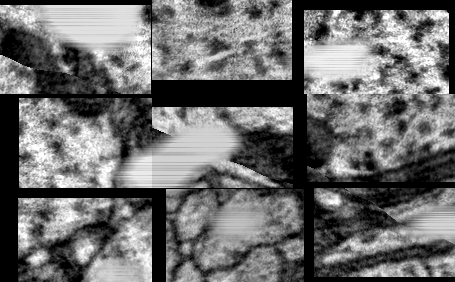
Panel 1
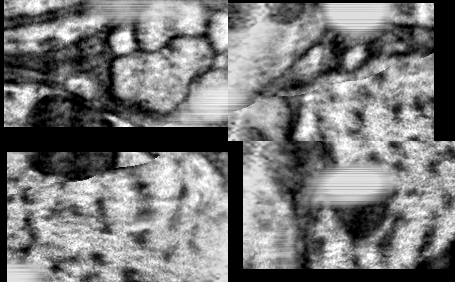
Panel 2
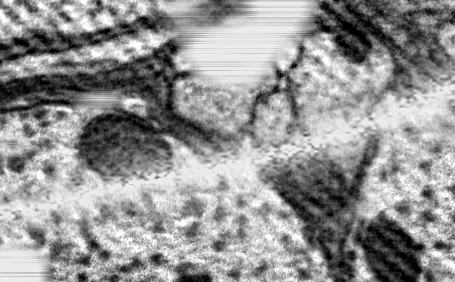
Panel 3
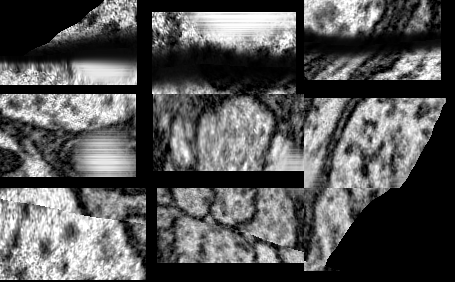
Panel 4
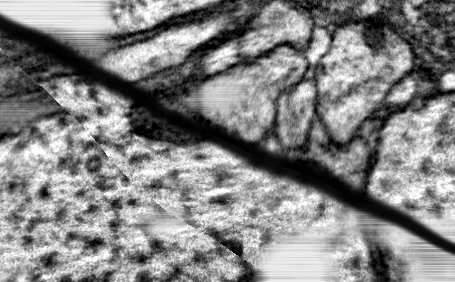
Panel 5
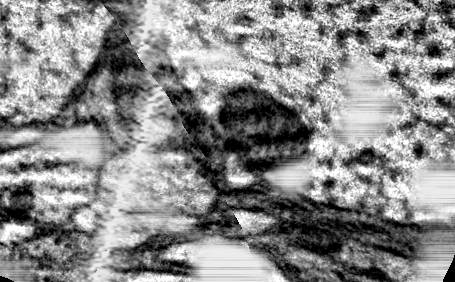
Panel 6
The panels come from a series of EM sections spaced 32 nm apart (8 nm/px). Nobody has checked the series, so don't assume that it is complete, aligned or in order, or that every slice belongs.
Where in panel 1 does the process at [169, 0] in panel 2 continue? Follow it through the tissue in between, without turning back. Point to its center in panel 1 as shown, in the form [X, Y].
[258, 272]

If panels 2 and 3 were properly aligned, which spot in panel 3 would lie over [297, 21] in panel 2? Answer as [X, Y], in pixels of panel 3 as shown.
[364, 61]

